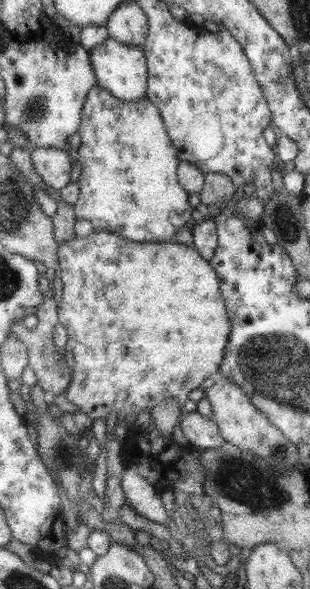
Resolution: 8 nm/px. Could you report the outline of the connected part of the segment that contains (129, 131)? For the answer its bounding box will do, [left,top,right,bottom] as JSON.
[73,85,195,242]

